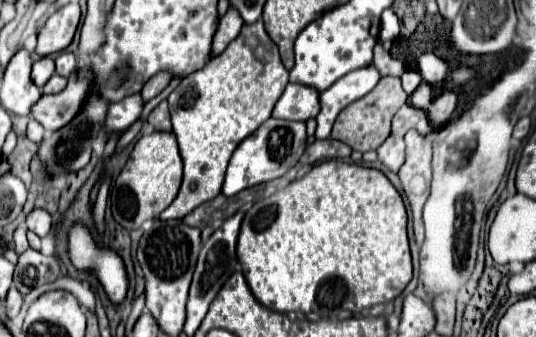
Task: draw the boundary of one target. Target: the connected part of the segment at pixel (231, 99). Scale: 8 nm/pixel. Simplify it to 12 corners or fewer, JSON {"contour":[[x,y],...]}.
{"contour":[[259,19],[169,93],[185,173],[159,215],[221,193],[287,83]]}

